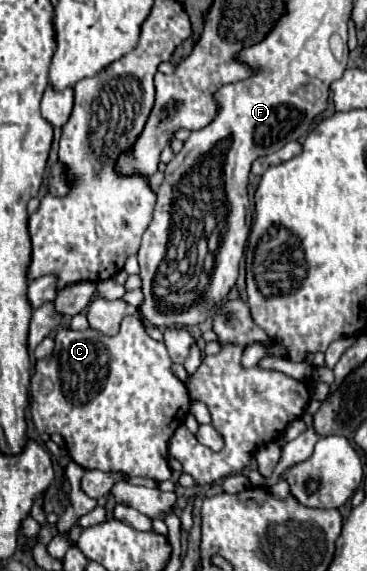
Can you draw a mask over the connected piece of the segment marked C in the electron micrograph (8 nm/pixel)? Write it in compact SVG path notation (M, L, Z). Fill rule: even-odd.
M123 317L117 335L103 335L95 329L59 329L53 355L35 363L31 377L31 415L39 433L59 433L65 439L71 459L83 469L125 473L147 479L171 479L167 443L185 421L191 399L183 381L171 373L171 357L161 341L147 335L135 317Z

